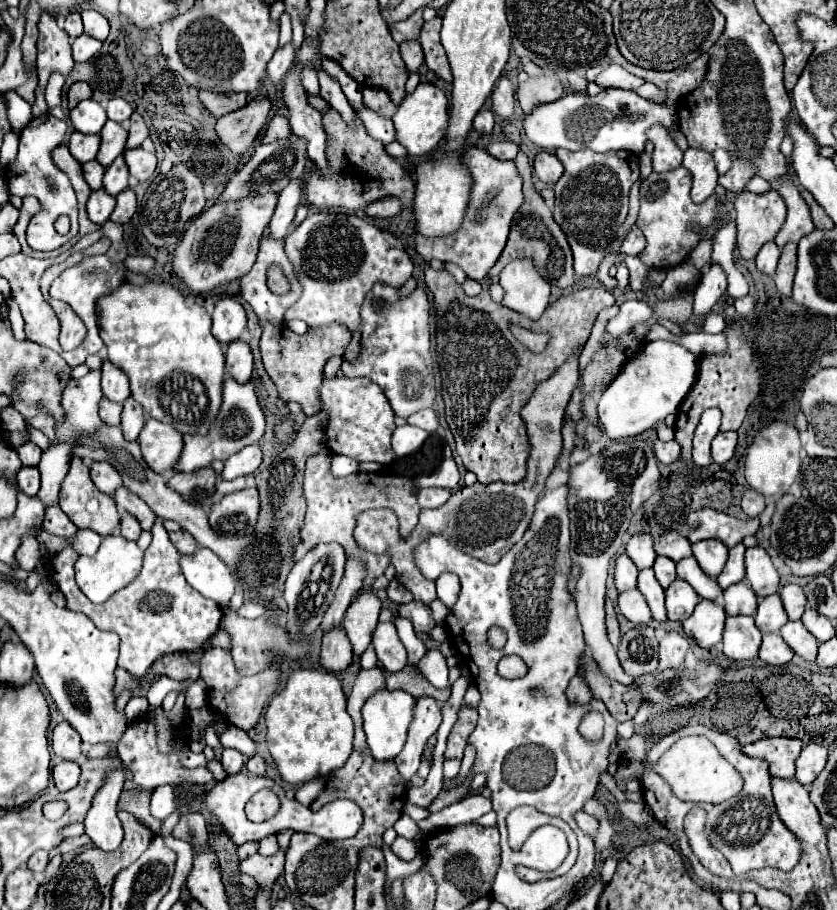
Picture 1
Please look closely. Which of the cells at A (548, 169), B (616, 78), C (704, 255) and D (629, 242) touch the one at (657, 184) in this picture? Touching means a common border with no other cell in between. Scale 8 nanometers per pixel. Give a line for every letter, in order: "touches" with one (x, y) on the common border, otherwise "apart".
A: apart
B: apart
C: touches (694, 248)
D: touches (644, 238)

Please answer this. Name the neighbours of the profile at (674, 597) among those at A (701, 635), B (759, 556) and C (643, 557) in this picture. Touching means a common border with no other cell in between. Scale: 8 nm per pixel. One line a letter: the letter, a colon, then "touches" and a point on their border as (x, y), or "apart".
A: touches (692, 611)
B: apart
C: apart

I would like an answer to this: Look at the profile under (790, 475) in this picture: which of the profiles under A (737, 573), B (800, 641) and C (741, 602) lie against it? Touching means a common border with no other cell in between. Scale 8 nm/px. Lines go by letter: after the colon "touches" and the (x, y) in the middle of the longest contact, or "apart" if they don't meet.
A: apart
B: apart
C: apart

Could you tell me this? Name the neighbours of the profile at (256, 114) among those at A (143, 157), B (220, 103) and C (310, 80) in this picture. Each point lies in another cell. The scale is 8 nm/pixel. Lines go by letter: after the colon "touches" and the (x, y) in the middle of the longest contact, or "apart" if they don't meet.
A: apart
B: touches (231, 112)
C: apart

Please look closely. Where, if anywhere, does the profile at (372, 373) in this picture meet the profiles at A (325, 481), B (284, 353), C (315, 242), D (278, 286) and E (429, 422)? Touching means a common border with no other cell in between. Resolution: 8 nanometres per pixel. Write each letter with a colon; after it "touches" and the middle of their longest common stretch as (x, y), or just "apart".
A: apart
B: touches (347, 344)
C: touches (366, 295)
D: apart
E: touches (416, 411)

